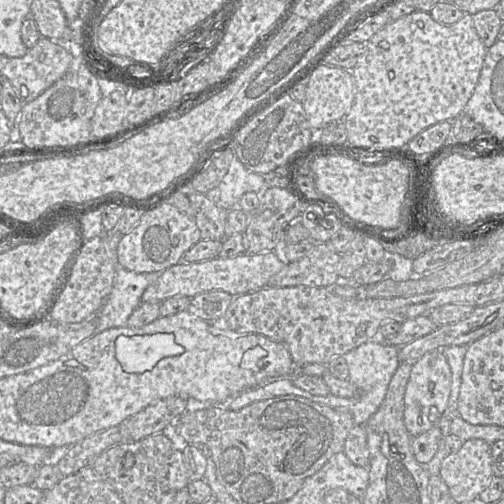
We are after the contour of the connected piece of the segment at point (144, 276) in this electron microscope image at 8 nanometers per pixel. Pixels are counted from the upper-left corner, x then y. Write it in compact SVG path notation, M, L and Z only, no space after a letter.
M117 266L112 291L99 310L96 333L127 326L130 315L142 302L144 291L162 272L136 273Z

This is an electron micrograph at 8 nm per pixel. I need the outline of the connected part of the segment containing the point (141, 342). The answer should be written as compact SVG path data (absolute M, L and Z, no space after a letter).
M172 333L119 336L115 341L115 357L127 373L142 374L161 359L183 352L184 347L175 342Z

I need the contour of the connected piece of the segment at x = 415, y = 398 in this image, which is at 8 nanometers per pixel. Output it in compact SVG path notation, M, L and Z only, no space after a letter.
M434 349L419 360L411 369L404 396L404 424L412 437L438 426L448 406L451 391L451 368L442 349Z

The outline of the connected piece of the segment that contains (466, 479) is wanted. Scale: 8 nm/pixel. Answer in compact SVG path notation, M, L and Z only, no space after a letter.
M470 439L442 461L440 477L456 503L478 503L478 497L490 484L492 469L491 444Z

